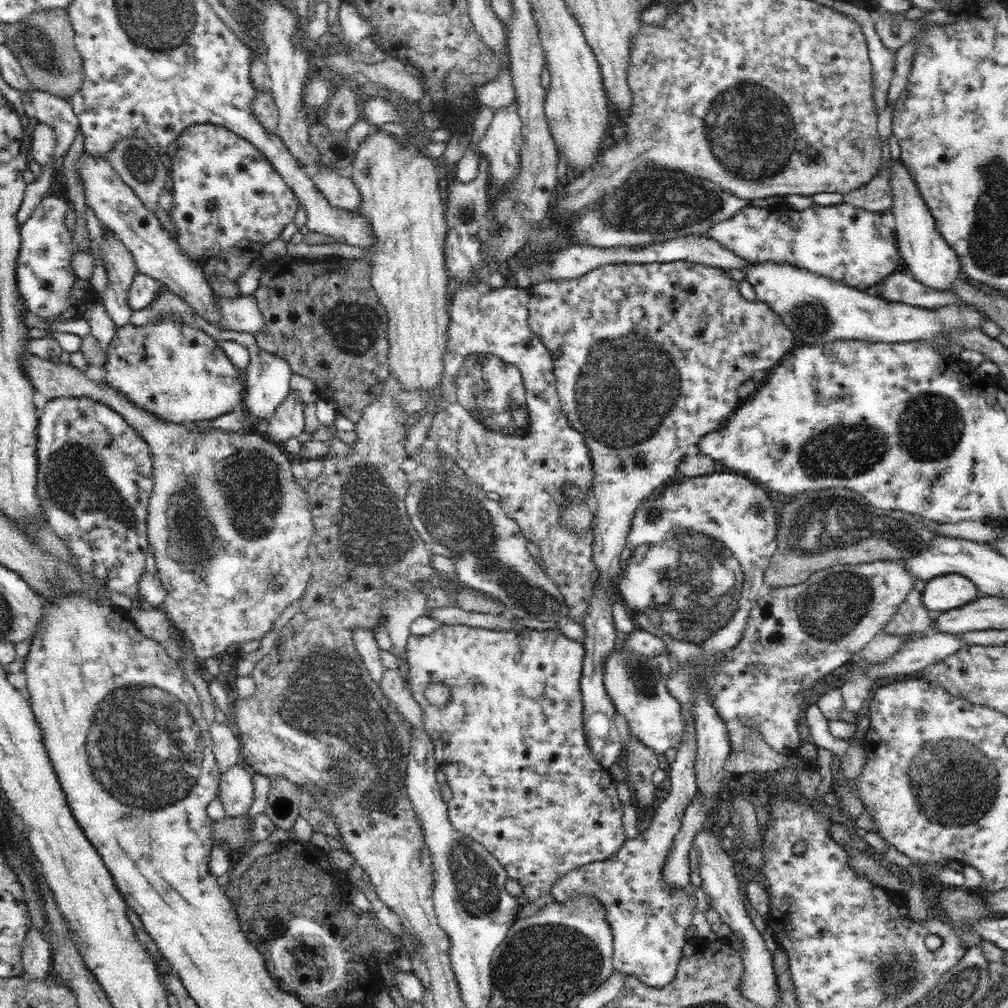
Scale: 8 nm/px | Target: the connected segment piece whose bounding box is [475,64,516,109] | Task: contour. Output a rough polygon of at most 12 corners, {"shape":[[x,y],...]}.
{"shape":[[502,64],[494,80],[475,90],[478,102],[507,107],[516,96],[510,72]]}

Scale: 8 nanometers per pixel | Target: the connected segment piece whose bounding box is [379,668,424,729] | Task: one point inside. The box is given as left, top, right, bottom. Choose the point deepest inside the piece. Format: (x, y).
(393, 686)

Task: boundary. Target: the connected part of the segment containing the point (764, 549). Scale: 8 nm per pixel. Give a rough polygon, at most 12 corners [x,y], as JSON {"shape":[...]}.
{"shape":[[687,477],[633,514],[619,598],[700,682],[776,552],[756,481]]}

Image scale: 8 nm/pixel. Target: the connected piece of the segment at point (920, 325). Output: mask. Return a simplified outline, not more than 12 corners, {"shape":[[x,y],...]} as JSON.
{"shape":[[792,264],[745,280],[794,333],[929,342],[981,329],[975,306],[894,302]]}

